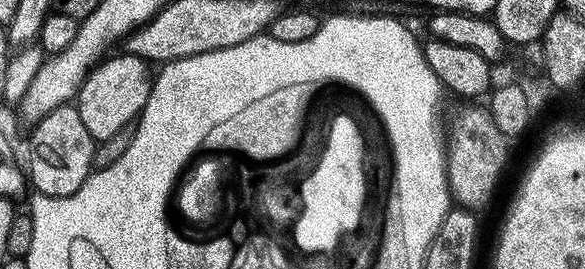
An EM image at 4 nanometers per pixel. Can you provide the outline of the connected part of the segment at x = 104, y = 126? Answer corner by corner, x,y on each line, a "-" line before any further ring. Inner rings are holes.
116,54
97,63
88,72
74,100
74,106
82,117
82,125
86,125
86,133
90,133
93,141
111,137
126,122
137,121
152,92
154,75
149,64
133,55

